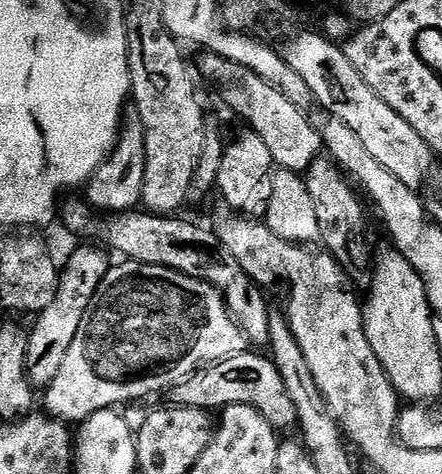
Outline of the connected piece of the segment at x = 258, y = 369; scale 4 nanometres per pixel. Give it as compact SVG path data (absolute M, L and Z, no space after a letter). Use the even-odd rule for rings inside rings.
M260 352L236 354L233 358L209 365L199 372L183 379L179 383L180 390L172 394L171 405L179 408L189 406L195 410L219 411L225 406L249 406L259 410L264 419L271 424L273 430L283 432L297 425L294 400L290 400L290 392L286 392L286 384L278 372L271 357ZM217 409L217 410L216 410Z

